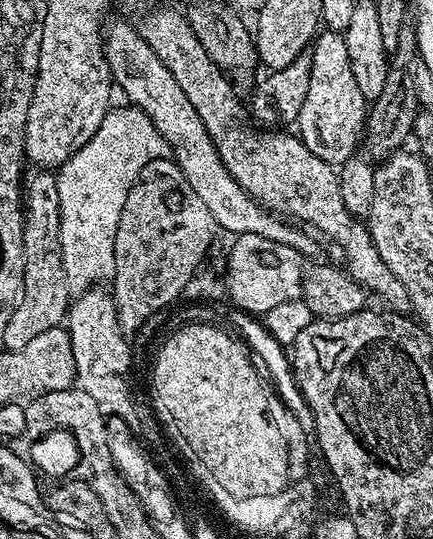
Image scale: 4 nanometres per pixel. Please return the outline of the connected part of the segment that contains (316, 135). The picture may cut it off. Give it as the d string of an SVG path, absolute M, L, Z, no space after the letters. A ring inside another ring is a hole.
M322 31L315 36L312 48L311 71L307 94L296 116L297 136L308 151L329 166L341 167L349 157L355 156L358 136L363 136L367 120L368 97L362 94L362 85L354 74L355 62L350 60L345 36L338 31Z

